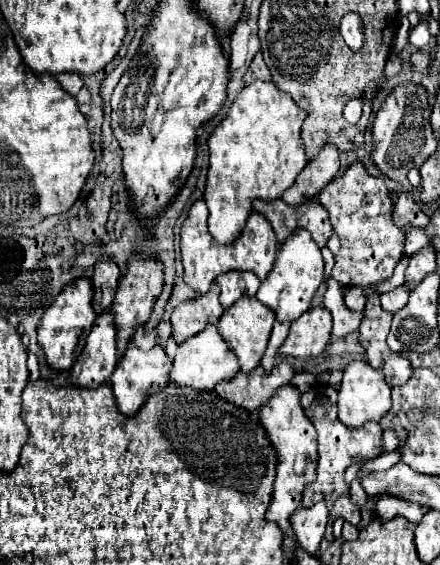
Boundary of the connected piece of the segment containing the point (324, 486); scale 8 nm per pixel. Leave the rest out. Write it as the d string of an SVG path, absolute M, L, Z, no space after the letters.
M315 387L307 393L301 395L301 407L307 415L307 419L313 423L319 435L319 465L317 465L317 479L313 485L305 489L303 495L303 507L313 507L319 501L325 501L329 509L329 527L331 523L341 517L353 525L359 523L361 519L361 507L351 501L349 495L349 485L343 479L343 473L347 467L355 461L371 461L373 457L383 455L383 441L381 441L381 425L379 423L367 423L365 427L359 427L357 431L345 427L337 419L337 391L333 387Z

